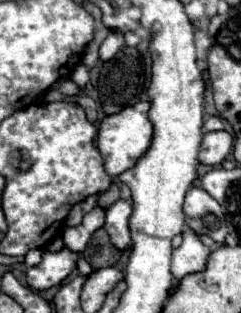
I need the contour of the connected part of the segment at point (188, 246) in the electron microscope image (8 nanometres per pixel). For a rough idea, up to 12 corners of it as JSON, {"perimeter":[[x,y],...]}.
{"perimeter":[[185,228],[173,250],[171,272],[177,282],[201,272],[211,250],[199,234]]}

